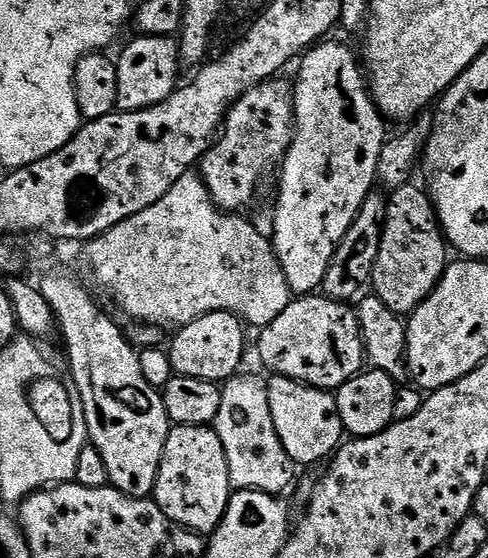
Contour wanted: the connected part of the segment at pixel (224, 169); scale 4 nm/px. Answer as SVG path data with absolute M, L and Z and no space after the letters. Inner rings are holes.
M283 80L263 81L237 98L235 104L227 110L227 120L223 122L215 144L208 149L197 166L207 185L209 195L215 200L216 205L228 214L235 215L240 211L247 211L243 209L249 208L254 203L259 188L269 184L270 181L272 184L277 170L282 166L284 155L289 151L295 134L295 108L292 105L292 82Z

